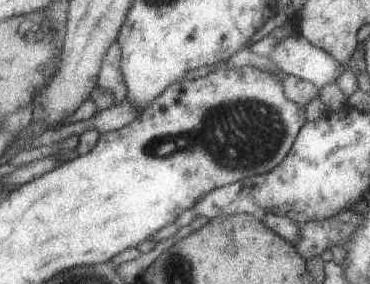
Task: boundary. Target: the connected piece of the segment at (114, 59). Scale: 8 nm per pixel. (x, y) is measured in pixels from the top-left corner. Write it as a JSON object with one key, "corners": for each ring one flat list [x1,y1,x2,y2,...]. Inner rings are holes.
{"corners":[[120,44,109,48,103,68,99,74,99,88,109,90,115,96,114,106,121,105,127,98,129,90,122,72,122,47]]}

